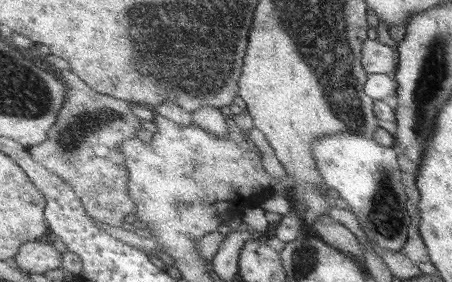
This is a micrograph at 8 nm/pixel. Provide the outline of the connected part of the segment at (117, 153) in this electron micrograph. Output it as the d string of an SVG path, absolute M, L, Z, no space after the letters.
M71 69L62 70L60 76L62 82L68 84L69 99L51 130L50 139L32 148L32 155L40 164L65 178L91 216L101 223L121 227L123 218L134 214L137 207L129 195L130 169L122 146L138 138L136 132L143 128L142 119L132 111L134 103L94 90Z

